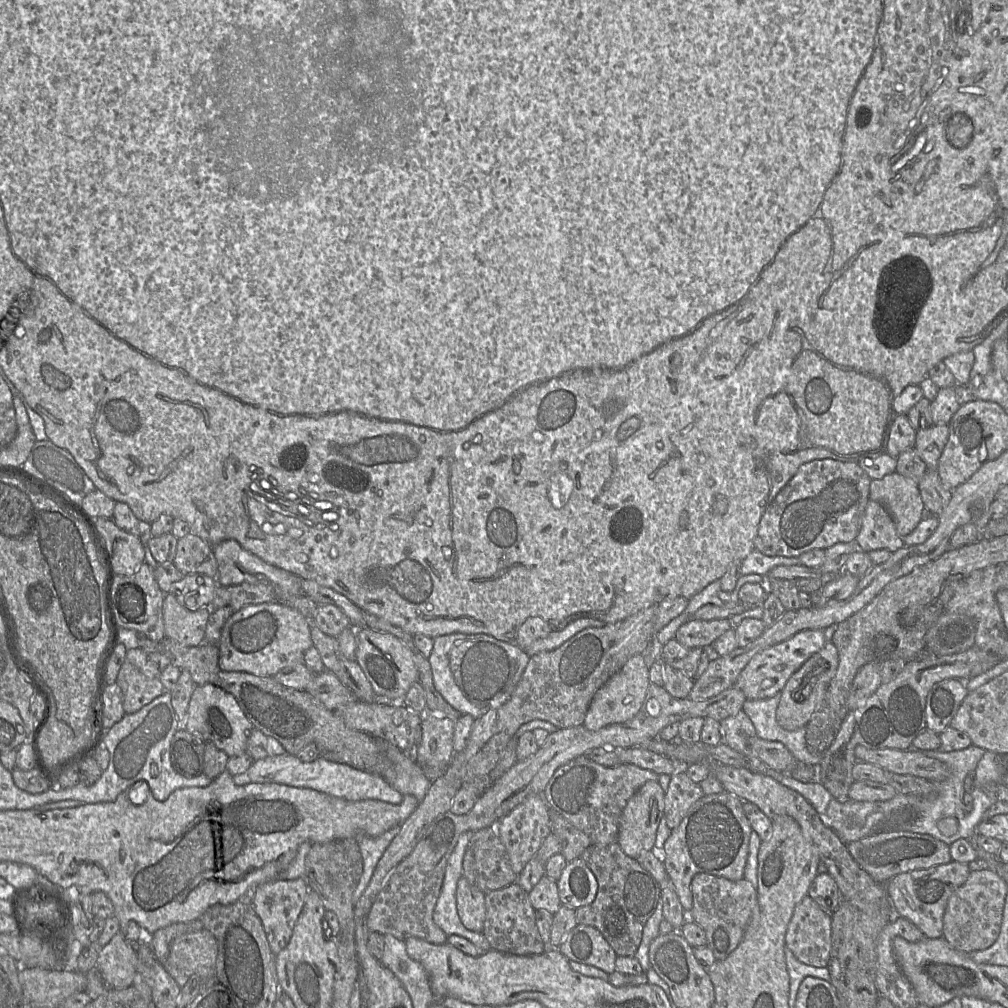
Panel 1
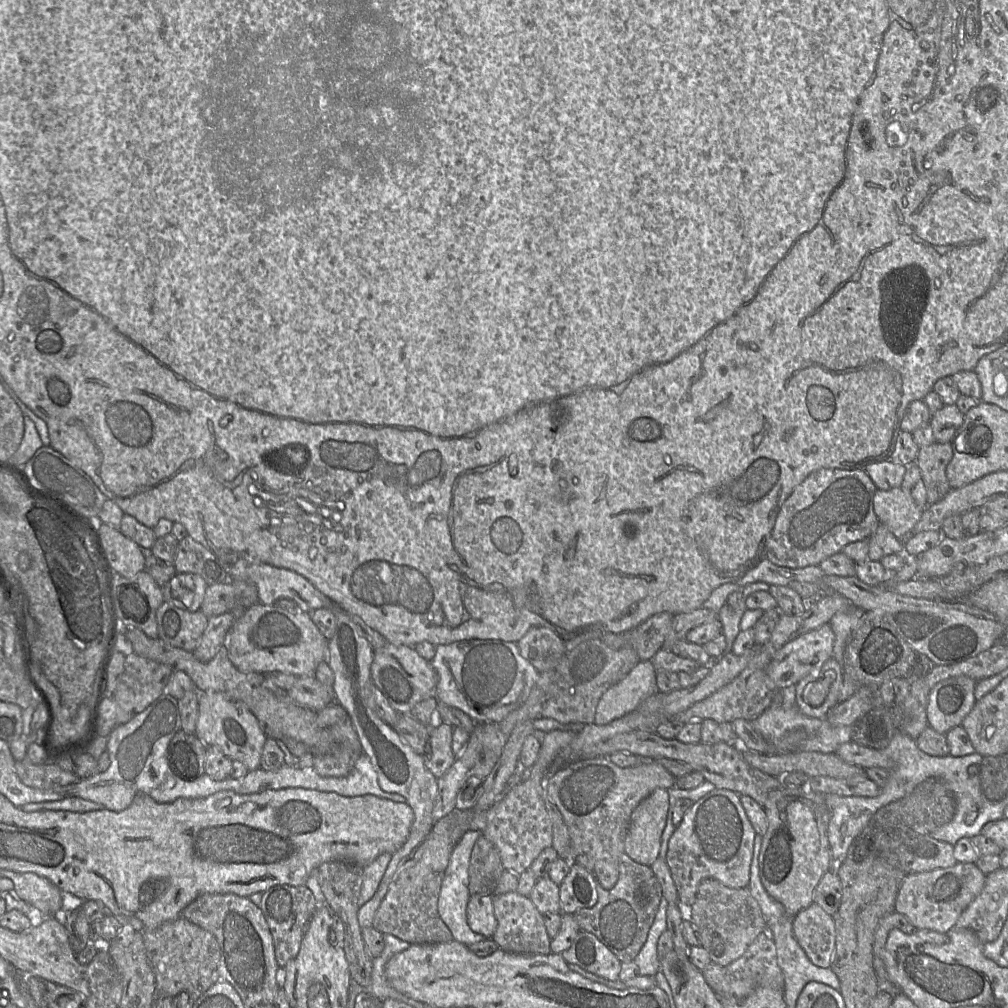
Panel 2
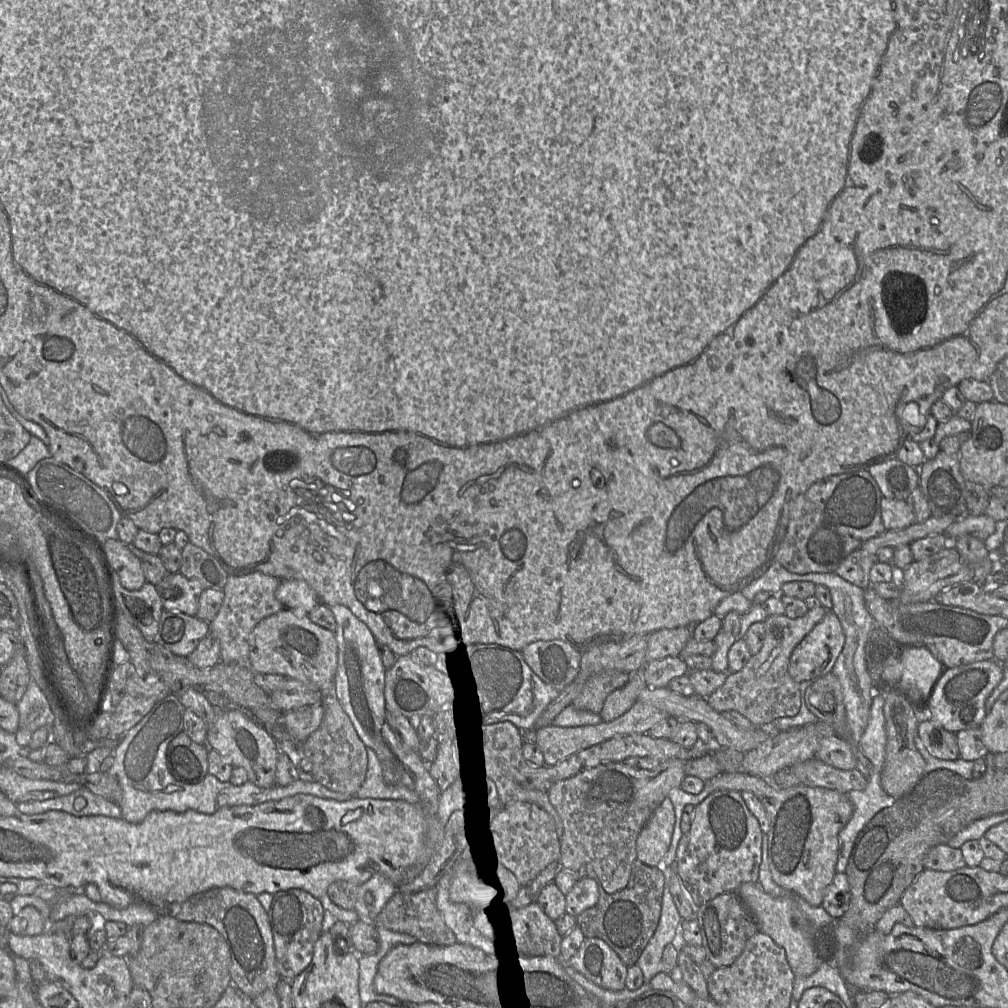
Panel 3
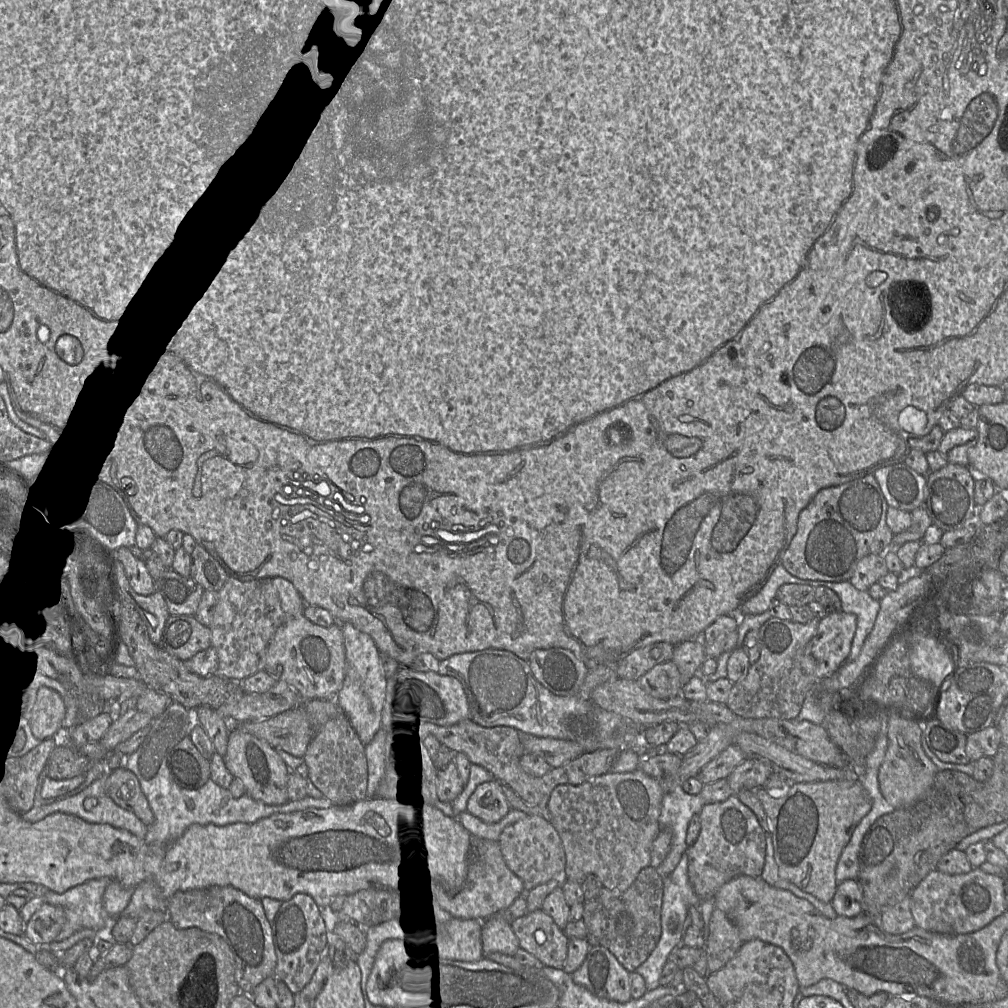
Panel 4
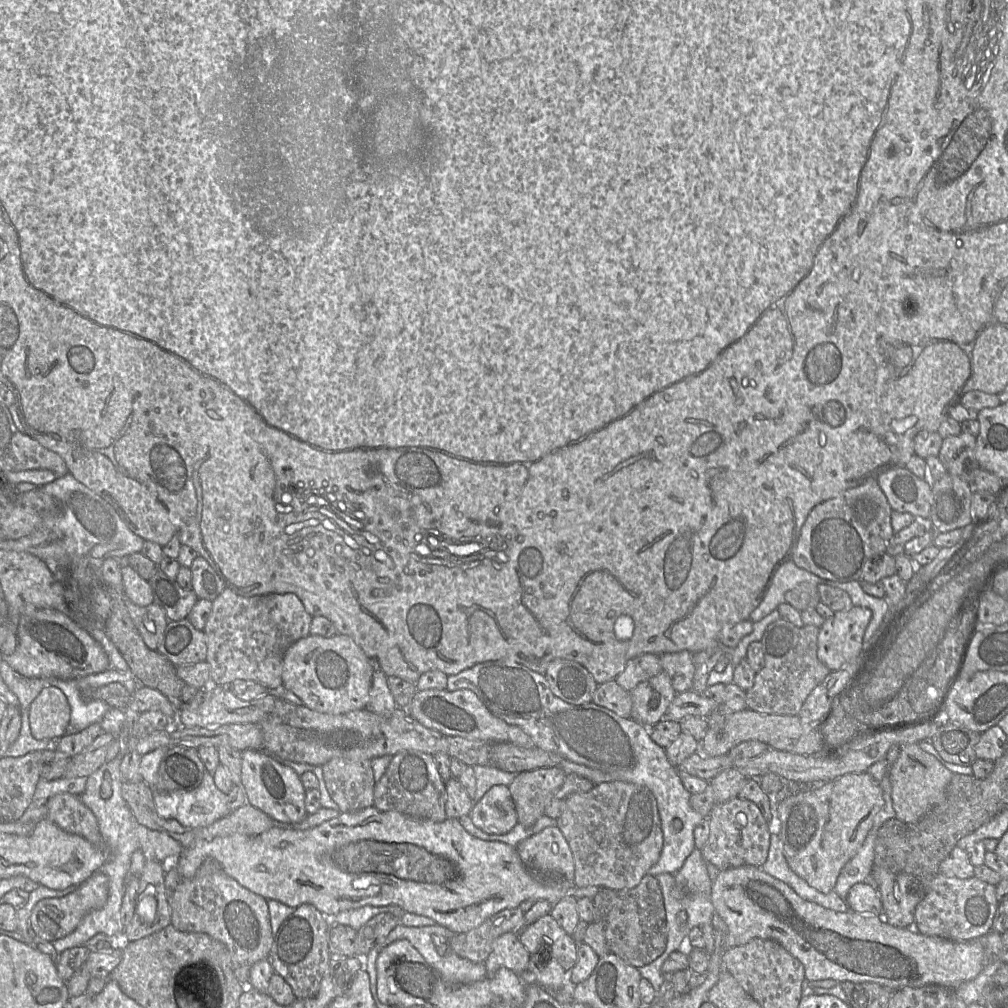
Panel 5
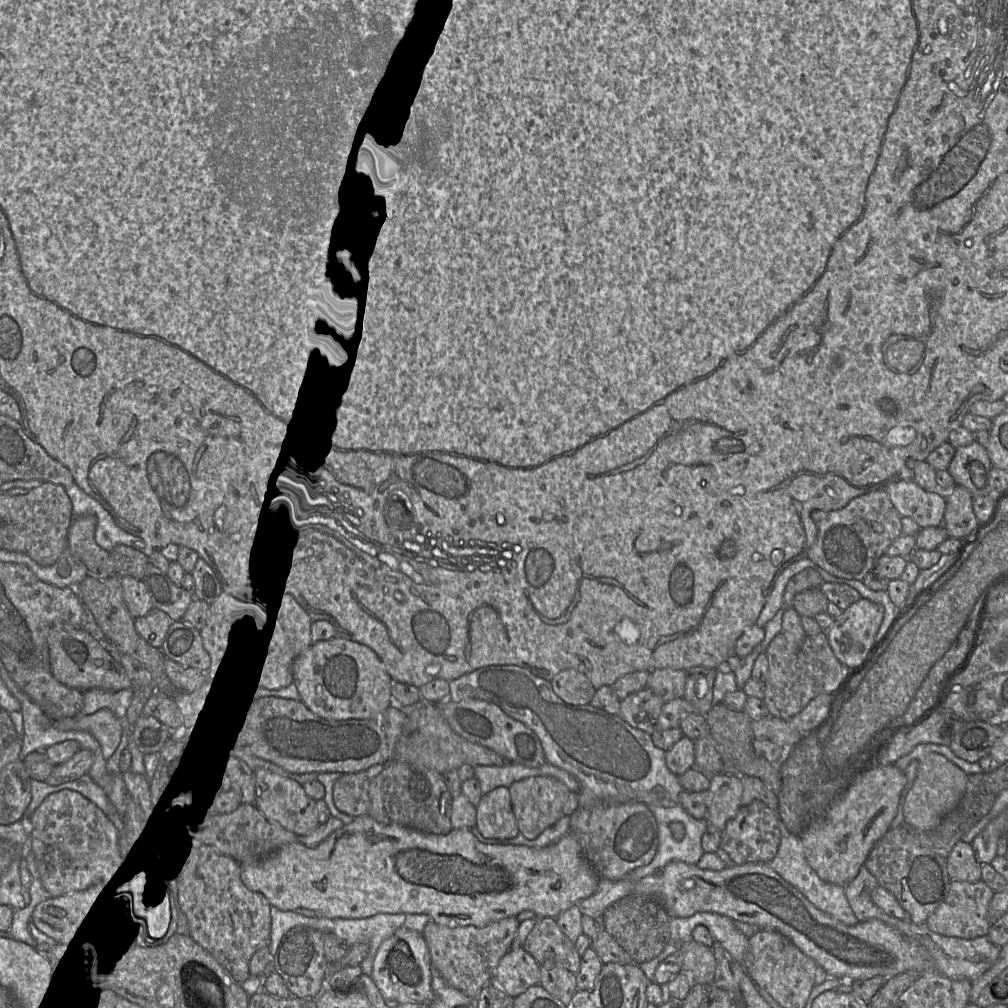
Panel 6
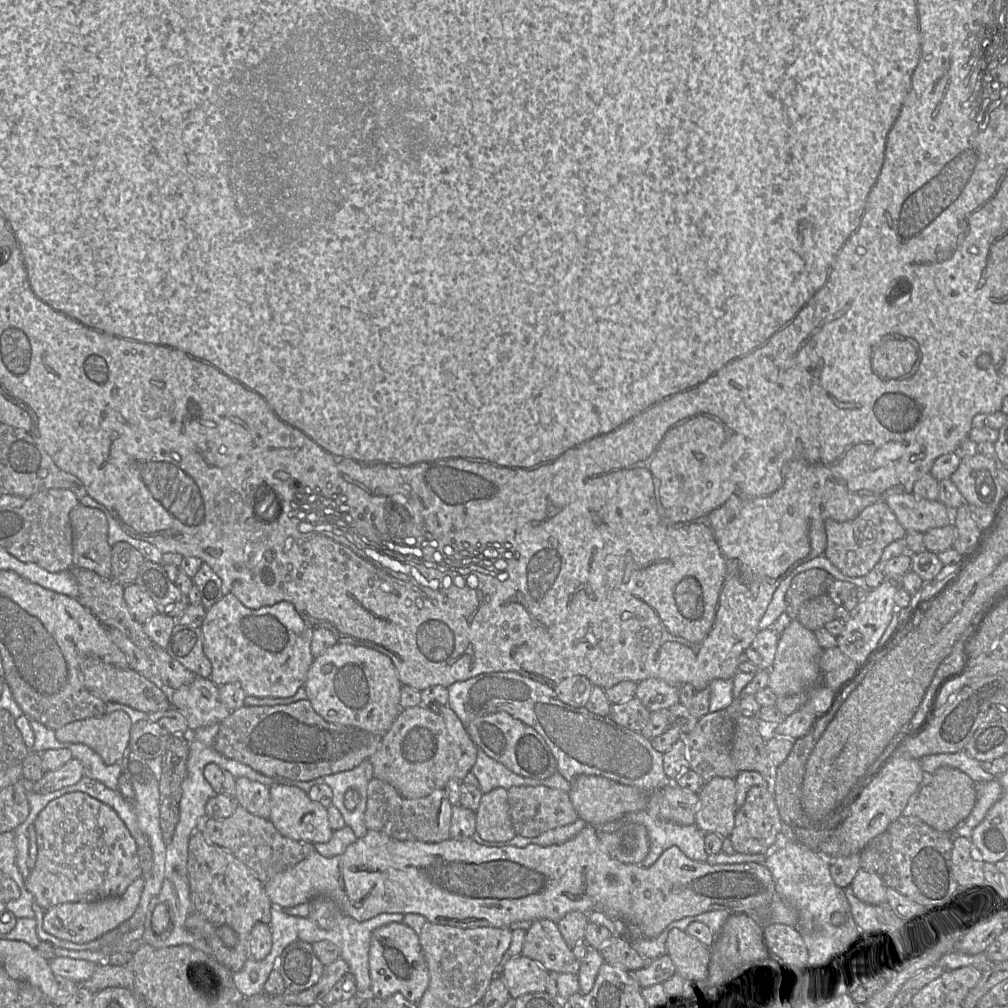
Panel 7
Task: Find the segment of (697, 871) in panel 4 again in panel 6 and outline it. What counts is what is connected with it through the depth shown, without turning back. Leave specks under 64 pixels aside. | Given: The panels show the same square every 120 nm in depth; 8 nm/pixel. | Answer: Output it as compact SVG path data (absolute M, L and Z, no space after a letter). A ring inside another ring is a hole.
M754 800L748 805L741 806L735 817L726 823L725 828L720 833L719 848L722 848L729 855L734 865L767 864L775 856L782 838L778 809L774 811L762 801Z

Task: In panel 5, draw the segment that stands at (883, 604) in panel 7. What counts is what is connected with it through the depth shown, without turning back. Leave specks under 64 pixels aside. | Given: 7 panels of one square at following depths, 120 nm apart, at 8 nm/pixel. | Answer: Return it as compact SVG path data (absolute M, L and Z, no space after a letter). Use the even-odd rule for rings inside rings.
M854 606L825 619L819 628L817 657L830 671L863 657L863 639L871 617L870 609Z

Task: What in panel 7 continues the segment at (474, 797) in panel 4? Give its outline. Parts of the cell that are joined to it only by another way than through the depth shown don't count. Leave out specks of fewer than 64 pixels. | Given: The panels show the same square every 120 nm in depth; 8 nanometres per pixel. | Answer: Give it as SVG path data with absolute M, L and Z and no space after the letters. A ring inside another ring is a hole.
M499 787L483 794L476 813L476 833L486 841L509 841L516 836L510 818L508 792Z

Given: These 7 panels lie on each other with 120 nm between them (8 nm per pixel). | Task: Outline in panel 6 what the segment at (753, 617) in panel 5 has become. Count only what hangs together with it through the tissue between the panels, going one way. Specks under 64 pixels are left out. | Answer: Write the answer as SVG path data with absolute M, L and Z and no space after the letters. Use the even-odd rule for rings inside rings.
M806 557L794 561L785 568L783 568L777 575L773 588L760 612L758 619L756 620L756 625L759 627L764 627L765 624L771 620L778 610L784 608L784 591L785 587L794 575L801 572L807 568L814 568L817 570L818 567L814 562L808 562Z

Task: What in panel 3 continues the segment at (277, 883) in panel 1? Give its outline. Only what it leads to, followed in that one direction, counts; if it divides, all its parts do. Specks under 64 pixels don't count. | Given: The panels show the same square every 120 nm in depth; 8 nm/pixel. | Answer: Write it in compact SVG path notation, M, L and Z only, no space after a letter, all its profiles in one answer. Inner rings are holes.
M289 889L272 894L268 914L272 930L277 968L282 979L291 982L311 963L314 946L322 934L325 909L320 900L302 889Z

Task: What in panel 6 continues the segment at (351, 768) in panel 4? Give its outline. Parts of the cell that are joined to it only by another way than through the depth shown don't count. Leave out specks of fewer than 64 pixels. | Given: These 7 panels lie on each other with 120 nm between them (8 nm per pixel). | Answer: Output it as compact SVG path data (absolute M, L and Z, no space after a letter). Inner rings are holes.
M366 771L342 774L333 786L333 801L336 808L354 818L369 813L369 785Z

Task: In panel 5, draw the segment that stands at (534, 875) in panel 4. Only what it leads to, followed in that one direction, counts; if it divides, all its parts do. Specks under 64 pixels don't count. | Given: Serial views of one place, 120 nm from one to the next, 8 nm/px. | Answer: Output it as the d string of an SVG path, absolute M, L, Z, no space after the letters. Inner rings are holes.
M546 827L539 833L531 834L516 846L516 851L523 864L536 876L572 882L574 874L573 855L558 827Z

